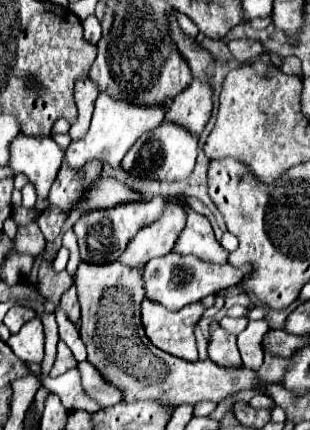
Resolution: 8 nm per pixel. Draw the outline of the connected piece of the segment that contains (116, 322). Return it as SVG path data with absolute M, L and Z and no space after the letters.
M79 261L75 271L75 287L81 303L81 339L87 347L87 361L123 393L123 401L159 401L165 407L179 407L183 403L221 401L239 389L253 387L257 383L255 371L245 367L223 369L213 361L185 361L161 351L145 335L141 323L143 267L127 267L123 263L85 263Z

